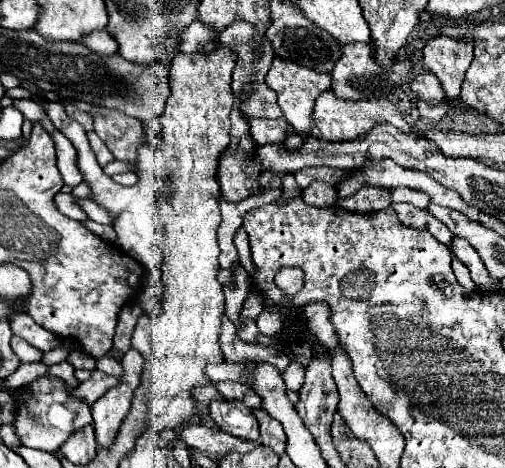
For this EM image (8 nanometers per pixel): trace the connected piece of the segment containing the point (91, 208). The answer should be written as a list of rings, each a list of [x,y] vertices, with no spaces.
[[[75,199],[75,201],[87,213],[89,219],[93,219],[97,223],[105,223],[105,225],[113,223],[113,219],[107,219],[107,211],[103,211],[103,207],[99,207],[95,201],[89,201],[89,199]]]

